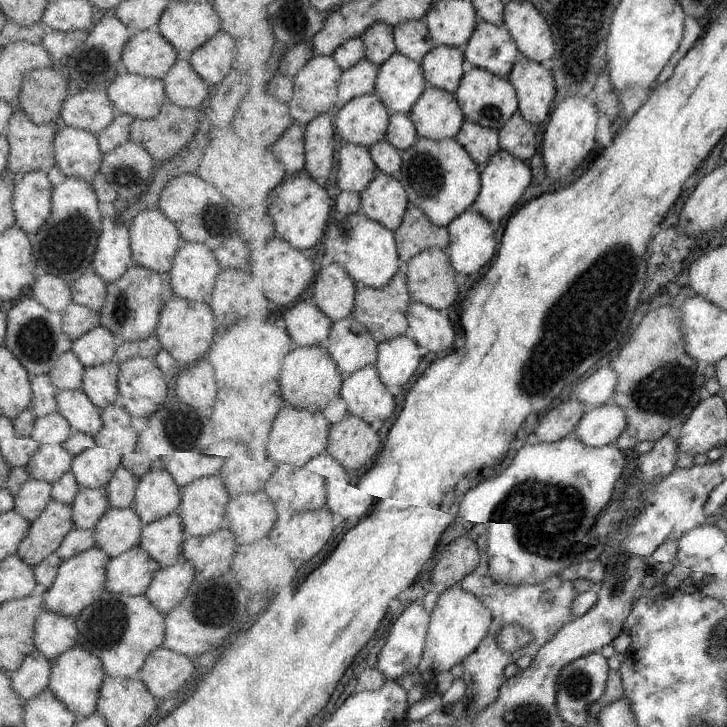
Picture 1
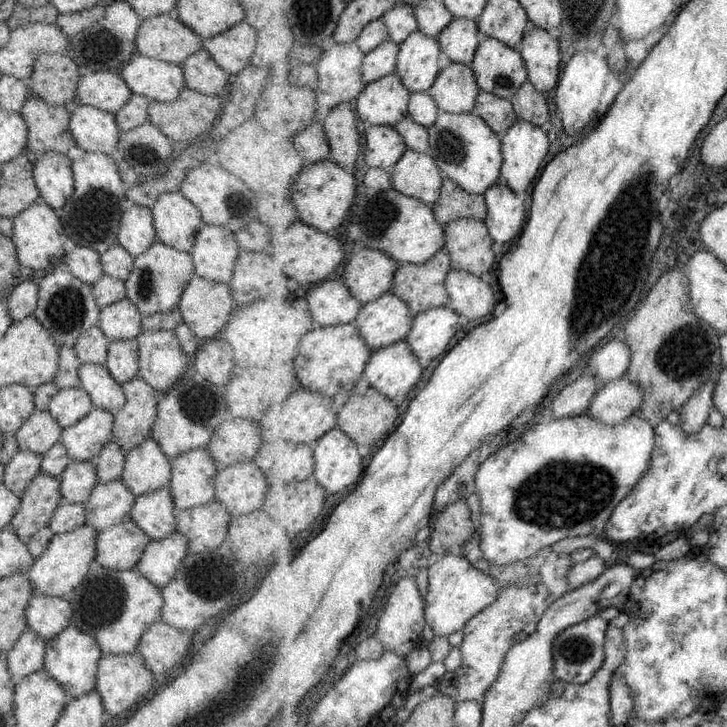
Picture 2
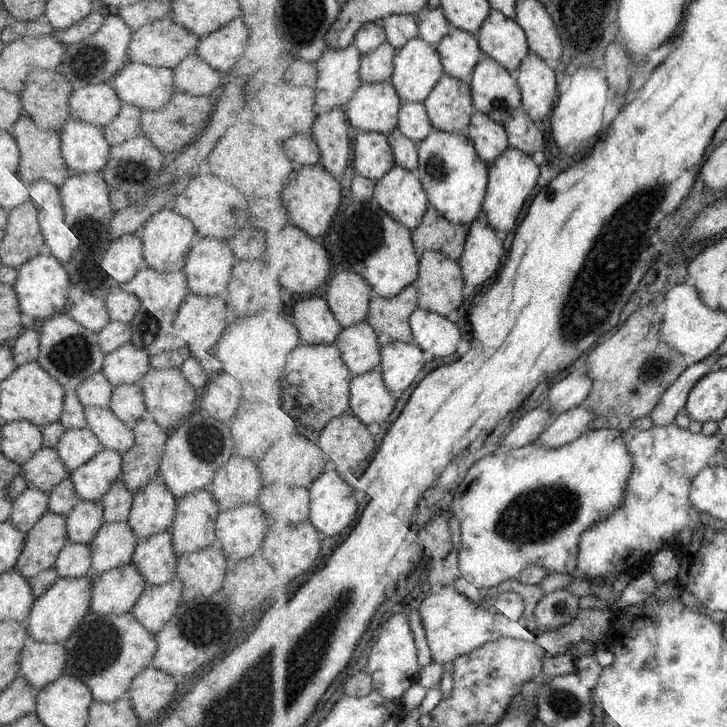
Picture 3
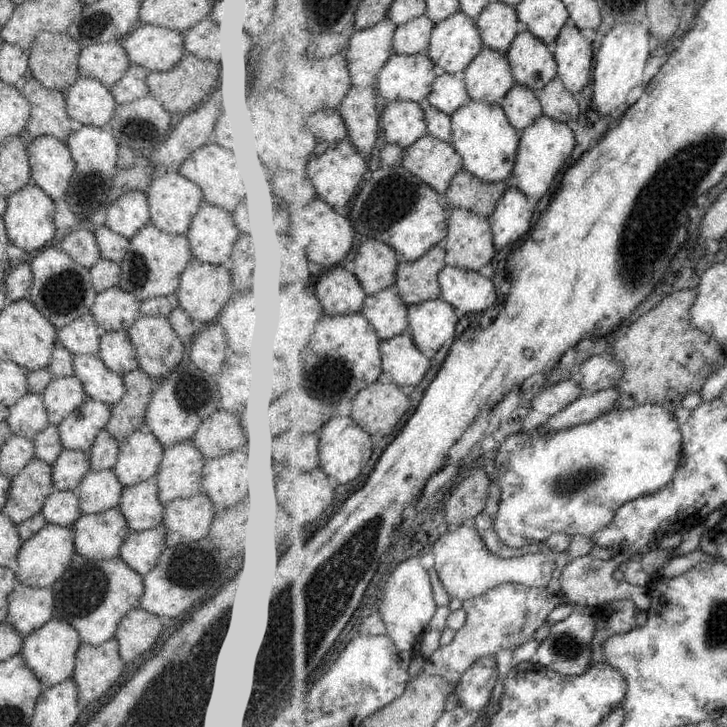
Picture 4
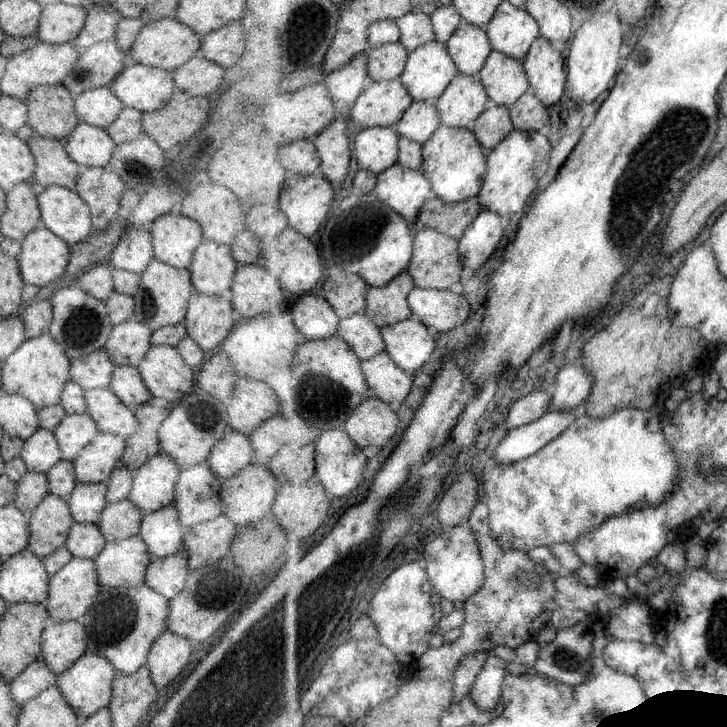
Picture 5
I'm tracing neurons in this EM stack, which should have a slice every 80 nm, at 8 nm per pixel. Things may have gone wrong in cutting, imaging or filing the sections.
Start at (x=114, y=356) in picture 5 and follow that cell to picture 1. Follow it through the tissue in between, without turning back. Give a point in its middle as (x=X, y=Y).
(x=98, y=345)

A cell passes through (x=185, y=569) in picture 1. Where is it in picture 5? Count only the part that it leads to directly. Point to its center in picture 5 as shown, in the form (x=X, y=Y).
(x=167, y=576)

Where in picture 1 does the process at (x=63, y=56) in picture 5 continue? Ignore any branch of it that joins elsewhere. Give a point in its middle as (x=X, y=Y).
(x=2, y=80)

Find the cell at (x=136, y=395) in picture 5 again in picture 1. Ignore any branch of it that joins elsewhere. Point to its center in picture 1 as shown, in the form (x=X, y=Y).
(x=98, y=384)

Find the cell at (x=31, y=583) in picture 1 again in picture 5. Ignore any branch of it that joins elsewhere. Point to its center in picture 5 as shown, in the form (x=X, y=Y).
(x=25, y=579)

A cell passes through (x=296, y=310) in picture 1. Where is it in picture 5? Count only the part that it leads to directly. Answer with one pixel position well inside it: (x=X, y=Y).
(x=316, y=318)

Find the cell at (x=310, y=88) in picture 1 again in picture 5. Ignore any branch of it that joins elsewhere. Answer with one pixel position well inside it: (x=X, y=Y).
(x=347, y=85)

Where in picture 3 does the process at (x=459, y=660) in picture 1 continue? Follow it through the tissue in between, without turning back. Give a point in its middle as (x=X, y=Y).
(x=454, y=624)

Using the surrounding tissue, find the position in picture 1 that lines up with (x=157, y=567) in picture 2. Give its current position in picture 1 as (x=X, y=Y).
(x=159, y=597)

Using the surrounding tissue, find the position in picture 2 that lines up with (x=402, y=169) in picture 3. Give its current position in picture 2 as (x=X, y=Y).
(x=416, y=153)

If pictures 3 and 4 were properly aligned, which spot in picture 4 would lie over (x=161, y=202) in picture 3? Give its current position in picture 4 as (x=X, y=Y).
(x=167, y=161)

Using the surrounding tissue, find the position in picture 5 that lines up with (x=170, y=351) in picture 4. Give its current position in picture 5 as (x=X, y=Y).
(x=182, y=376)

